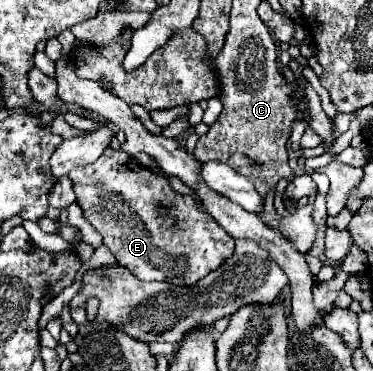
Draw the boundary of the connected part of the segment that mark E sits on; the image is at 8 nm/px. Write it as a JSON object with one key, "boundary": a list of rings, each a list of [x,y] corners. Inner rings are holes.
{"boundary":[[[106,148],[100,162],[73,168],[68,177],[86,220],[102,234],[116,262],[140,280],[192,286],[224,264],[234,252],[234,238],[208,212],[200,210],[192,196],[175,192],[164,178],[144,168],[124,150]],[[156,204],[172,208],[172,216],[160,216]]]}

